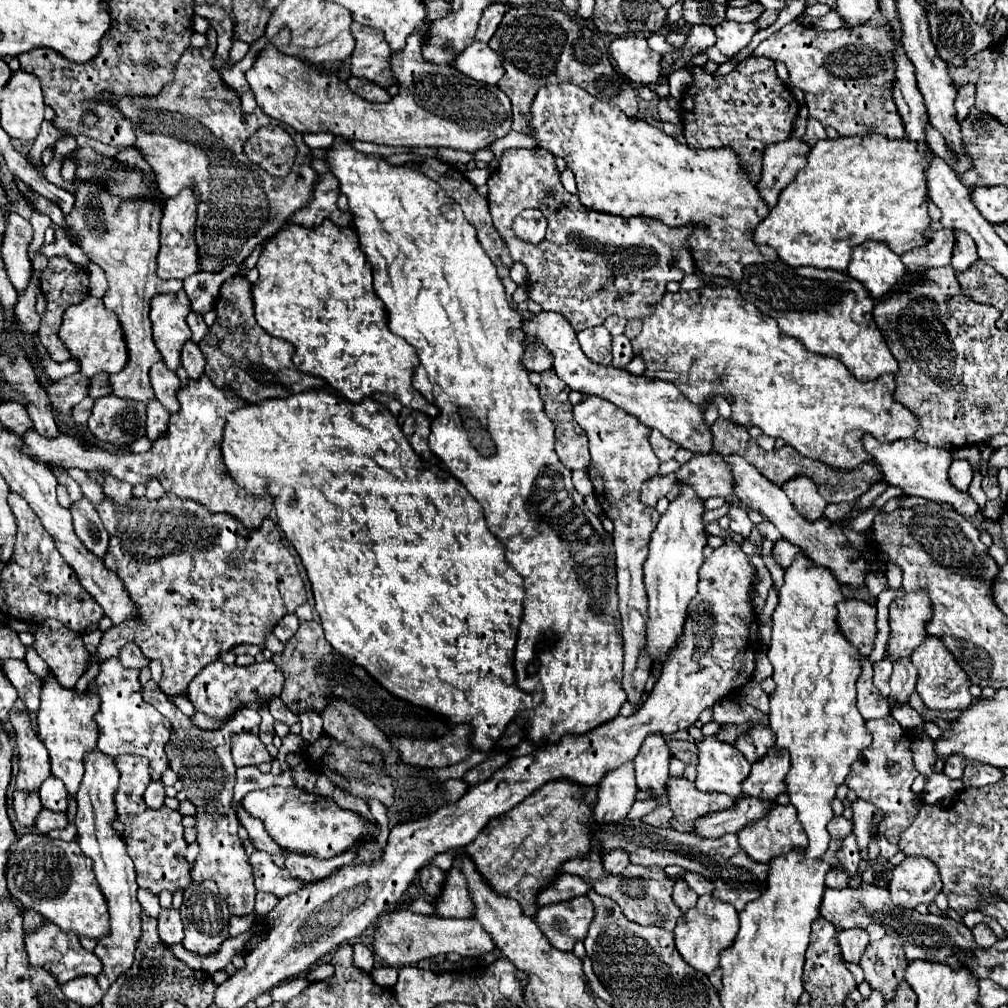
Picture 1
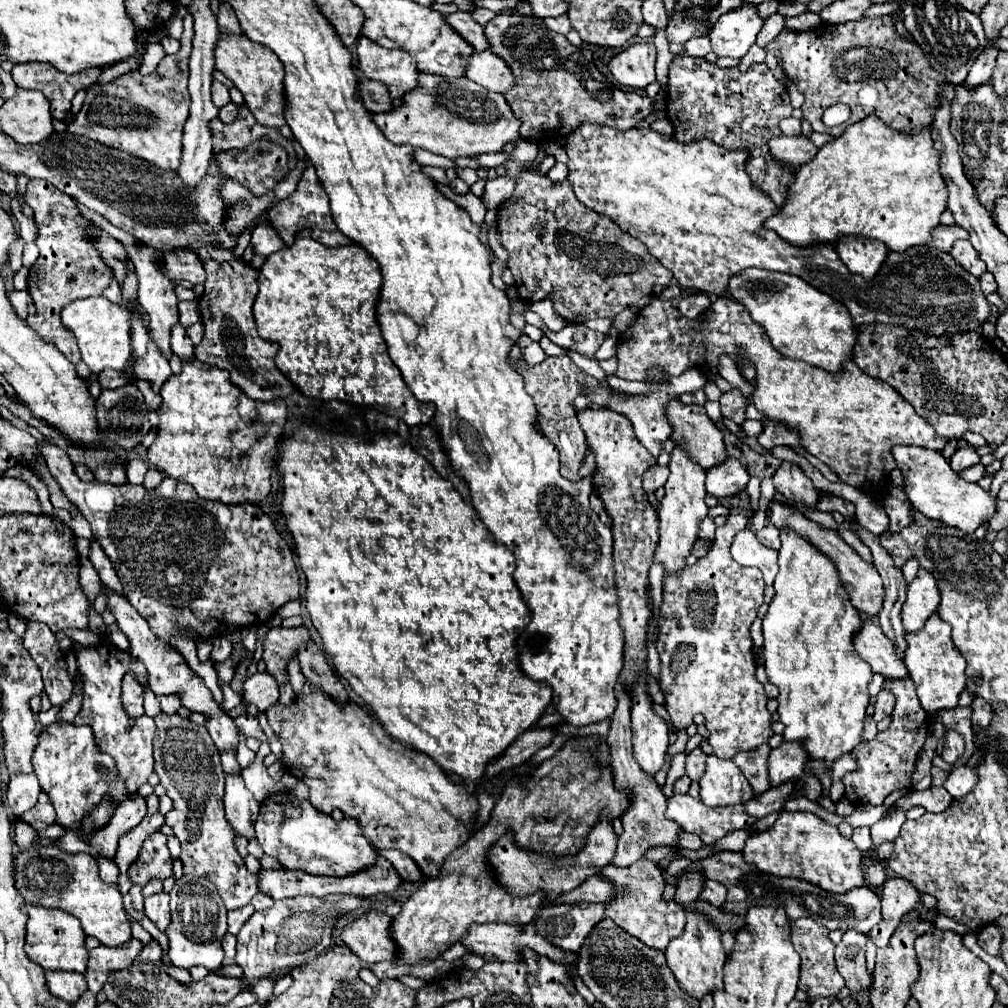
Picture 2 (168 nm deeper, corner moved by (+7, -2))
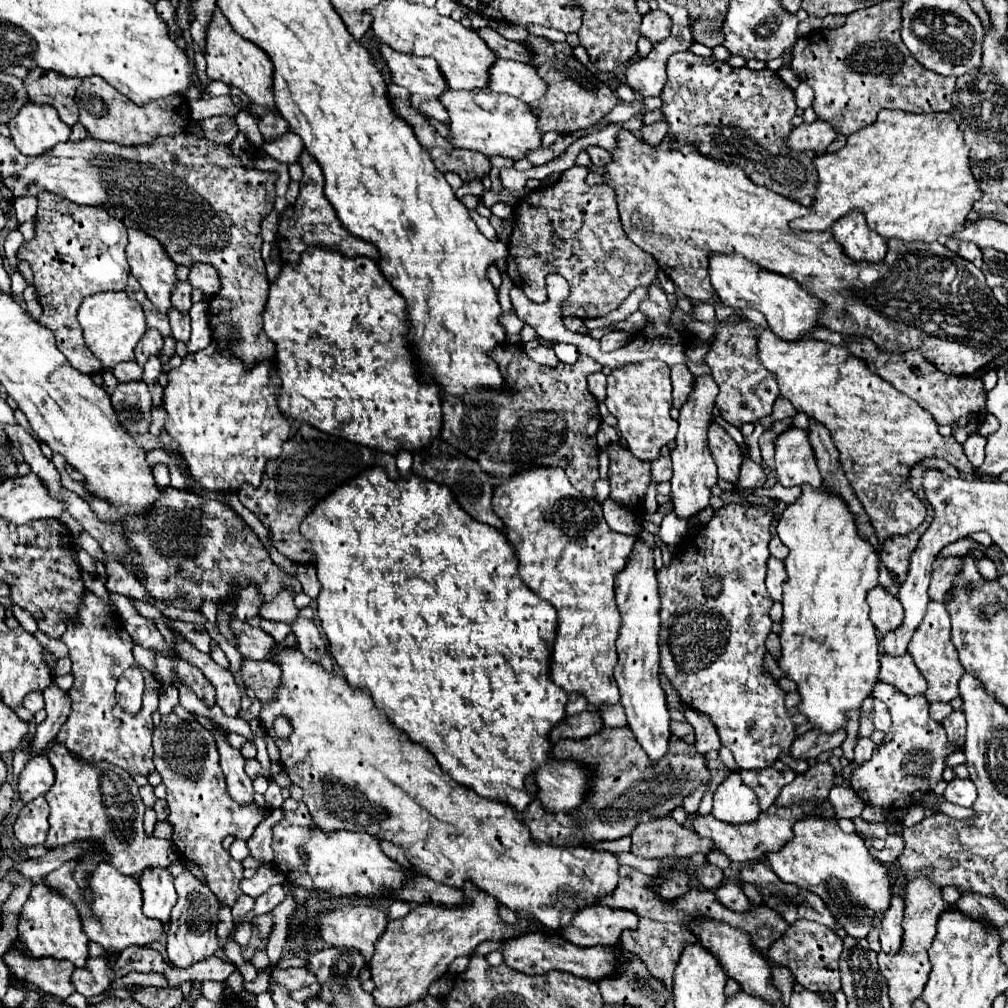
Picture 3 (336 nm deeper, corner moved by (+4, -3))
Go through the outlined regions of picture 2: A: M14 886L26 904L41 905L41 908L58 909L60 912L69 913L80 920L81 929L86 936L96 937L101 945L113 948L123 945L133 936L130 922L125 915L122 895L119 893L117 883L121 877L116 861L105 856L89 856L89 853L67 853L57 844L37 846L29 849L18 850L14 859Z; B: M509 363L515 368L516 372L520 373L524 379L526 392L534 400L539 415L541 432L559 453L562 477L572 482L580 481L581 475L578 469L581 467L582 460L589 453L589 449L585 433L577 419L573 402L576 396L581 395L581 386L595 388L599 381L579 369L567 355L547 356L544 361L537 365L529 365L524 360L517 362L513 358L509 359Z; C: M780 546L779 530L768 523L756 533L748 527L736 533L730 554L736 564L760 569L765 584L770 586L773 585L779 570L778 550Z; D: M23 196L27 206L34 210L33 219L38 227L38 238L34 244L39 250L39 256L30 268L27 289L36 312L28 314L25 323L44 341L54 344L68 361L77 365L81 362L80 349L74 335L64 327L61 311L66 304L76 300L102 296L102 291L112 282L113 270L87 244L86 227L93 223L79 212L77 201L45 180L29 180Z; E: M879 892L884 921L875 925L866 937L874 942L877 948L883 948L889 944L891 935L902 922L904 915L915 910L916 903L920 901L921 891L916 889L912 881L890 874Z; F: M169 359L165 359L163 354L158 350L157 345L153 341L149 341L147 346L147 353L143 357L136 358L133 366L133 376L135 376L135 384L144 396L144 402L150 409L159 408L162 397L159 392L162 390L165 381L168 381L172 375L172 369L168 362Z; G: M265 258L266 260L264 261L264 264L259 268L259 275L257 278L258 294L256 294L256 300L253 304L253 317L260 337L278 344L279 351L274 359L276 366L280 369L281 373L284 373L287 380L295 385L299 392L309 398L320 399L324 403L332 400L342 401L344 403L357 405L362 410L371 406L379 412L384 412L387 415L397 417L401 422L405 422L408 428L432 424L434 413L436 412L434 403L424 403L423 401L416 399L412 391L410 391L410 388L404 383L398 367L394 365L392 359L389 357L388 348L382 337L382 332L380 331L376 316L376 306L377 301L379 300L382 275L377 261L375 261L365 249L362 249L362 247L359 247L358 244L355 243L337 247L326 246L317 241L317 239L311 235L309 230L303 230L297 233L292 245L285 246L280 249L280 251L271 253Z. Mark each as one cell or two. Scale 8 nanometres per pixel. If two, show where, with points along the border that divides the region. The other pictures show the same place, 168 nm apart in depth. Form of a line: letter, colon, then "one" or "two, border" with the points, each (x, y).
A: two, border (95, 856), (98, 875), (105, 882), (116, 885)
B: one
C: two, border (755, 533), (755, 537), (762, 544), (777, 550)
D: one
E: one
F: two, border (135, 380), (138, 378), (145, 380), (158, 394)
G: one

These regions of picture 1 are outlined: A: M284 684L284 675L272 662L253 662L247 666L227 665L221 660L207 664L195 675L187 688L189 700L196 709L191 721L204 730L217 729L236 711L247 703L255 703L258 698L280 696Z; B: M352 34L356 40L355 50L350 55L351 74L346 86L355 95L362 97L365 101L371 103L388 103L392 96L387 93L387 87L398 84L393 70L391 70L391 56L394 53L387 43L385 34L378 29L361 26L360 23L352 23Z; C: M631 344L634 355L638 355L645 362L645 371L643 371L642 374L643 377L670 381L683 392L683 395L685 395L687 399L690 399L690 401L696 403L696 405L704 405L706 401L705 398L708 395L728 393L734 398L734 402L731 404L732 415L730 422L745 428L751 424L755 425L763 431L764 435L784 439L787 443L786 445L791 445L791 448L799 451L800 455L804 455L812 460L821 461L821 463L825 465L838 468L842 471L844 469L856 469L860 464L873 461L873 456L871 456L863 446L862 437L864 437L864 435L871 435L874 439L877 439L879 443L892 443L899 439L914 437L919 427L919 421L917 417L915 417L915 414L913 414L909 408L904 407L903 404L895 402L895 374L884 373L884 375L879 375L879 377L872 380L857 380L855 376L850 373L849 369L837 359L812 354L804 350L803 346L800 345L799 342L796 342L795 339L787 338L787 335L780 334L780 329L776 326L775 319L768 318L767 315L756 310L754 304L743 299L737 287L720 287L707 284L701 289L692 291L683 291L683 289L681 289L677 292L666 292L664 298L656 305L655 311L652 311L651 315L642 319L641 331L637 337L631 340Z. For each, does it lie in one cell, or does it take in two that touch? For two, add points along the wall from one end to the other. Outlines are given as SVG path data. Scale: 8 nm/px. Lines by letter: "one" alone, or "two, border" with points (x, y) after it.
A: two, border (196, 712), (204, 712), (222, 721)
B: two, border (353, 76), (366, 78), (386, 89)
C: one

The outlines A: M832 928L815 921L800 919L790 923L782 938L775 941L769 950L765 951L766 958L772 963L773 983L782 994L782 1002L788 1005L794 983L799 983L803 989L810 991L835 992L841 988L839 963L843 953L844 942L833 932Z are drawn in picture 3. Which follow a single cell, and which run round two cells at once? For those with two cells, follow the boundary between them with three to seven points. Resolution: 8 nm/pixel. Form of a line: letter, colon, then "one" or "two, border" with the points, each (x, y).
A: two, border (772, 963), (784, 965), (790, 971), (795, 981)

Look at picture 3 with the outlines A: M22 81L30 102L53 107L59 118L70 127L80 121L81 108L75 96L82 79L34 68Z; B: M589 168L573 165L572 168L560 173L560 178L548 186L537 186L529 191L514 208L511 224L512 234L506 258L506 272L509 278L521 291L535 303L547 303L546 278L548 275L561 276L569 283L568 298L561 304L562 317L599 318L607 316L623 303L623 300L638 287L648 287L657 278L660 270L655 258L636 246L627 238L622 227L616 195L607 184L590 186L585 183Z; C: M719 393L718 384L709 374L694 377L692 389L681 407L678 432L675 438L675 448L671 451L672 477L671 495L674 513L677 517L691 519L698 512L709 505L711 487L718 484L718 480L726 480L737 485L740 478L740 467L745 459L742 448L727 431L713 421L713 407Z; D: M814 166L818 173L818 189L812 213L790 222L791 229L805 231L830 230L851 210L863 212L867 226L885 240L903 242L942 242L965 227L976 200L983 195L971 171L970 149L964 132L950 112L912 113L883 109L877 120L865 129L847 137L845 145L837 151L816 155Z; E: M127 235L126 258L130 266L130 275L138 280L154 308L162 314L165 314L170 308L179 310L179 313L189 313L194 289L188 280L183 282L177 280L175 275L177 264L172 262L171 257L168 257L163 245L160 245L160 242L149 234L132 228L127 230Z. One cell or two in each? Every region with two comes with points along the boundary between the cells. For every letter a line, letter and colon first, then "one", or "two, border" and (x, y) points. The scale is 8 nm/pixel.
A: one
B: one
C: two, border (712, 420), (707, 427), (707, 443), (719, 478)
D: one
E: two, border (177, 280), (170, 292), (169, 300), (172, 307)

